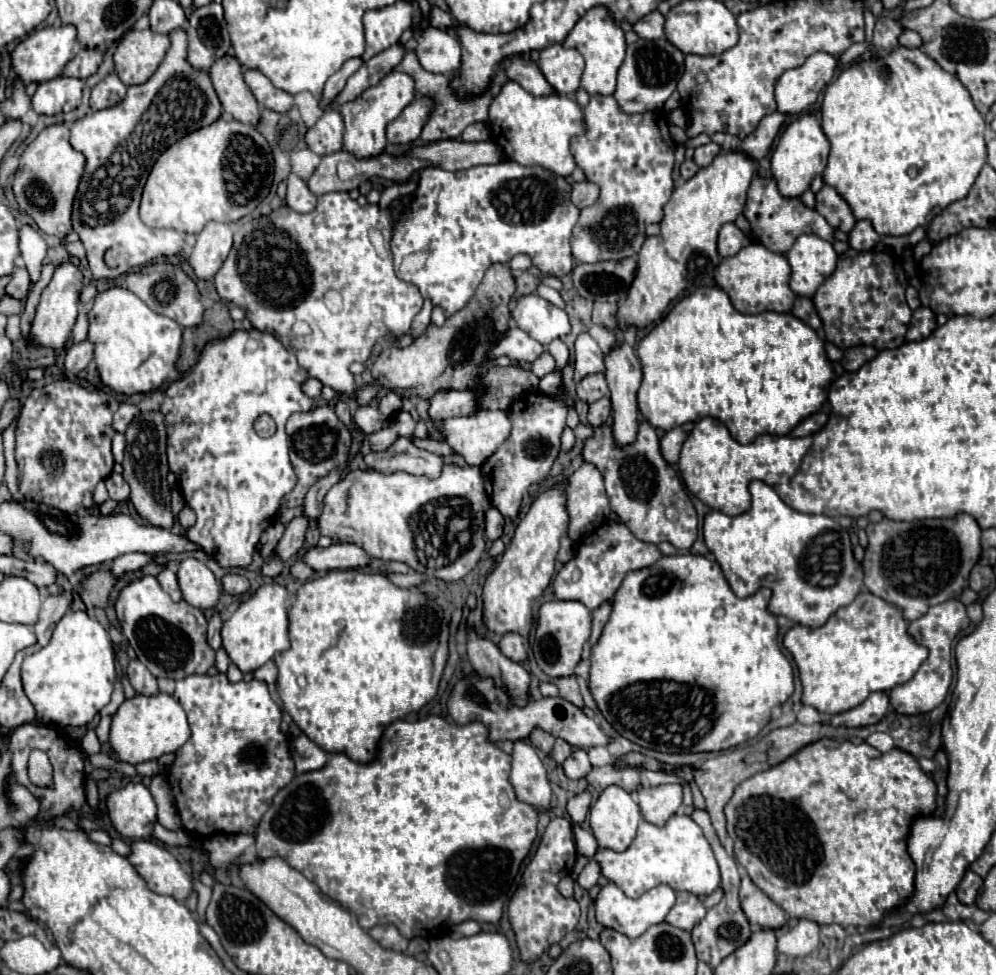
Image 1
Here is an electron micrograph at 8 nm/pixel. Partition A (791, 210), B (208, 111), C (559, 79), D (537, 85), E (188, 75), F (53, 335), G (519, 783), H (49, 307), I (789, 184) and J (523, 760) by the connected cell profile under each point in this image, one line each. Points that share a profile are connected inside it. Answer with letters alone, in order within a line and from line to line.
A
B E
C
D
F H
G J
I

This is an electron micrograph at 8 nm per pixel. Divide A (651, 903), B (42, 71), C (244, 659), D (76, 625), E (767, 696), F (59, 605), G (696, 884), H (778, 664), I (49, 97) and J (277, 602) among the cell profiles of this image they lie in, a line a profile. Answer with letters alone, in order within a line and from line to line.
A
B
C J
D
E H
F
G
I

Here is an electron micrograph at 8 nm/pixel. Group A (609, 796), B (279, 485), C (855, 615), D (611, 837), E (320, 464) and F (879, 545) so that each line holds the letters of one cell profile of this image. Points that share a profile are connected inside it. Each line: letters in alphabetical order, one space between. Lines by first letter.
A D
B
C
E
F

